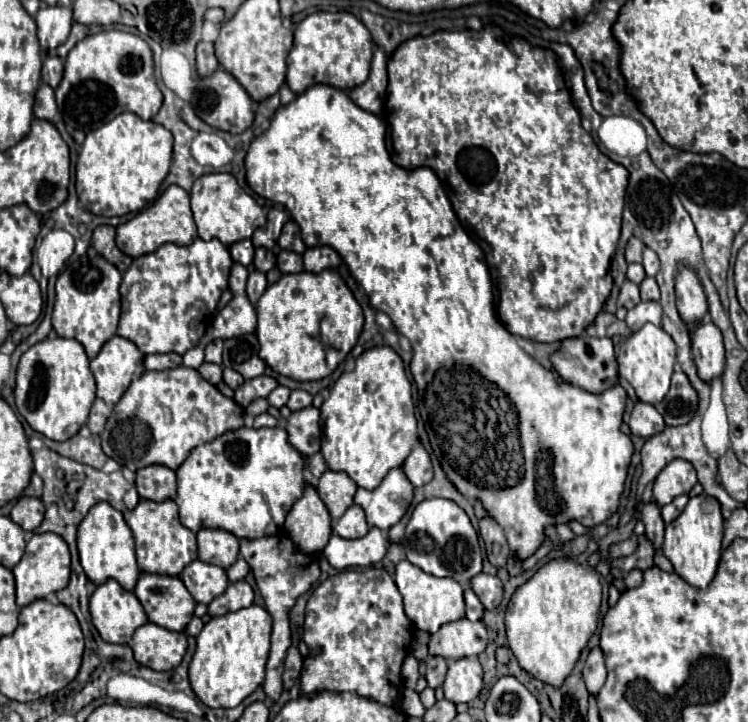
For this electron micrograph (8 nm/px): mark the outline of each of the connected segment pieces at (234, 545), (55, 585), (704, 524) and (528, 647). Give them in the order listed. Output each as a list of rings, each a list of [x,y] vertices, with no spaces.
[[[201,529],[197,543],[199,559],[223,569],[231,567],[239,555],[239,539],[225,529]]]
[[[35,533],[21,557],[21,561],[13,567],[13,575],[17,581],[17,605],[25,607],[35,599],[45,599],[51,593],[57,593],[65,589],[69,583],[71,573],[71,553],[63,537],[57,537],[57,533]]]
[[[709,495],[693,497],[683,513],[665,527],[663,555],[671,561],[675,573],[689,585],[705,589],[717,573],[717,563],[721,557],[721,539],[723,539],[723,517],[721,505]]]
[[[559,557],[539,567],[531,579],[517,587],[507,605],[507,639],[519,665],[533,677],[559,687],[597,629],[599,605],[601,581],[589,563]]]

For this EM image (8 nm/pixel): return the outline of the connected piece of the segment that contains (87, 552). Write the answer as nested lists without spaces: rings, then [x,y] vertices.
[[[101,501],[89,509],[85,519],[79,523],[77,531],[77,547],[79,559],[87,573],[87,577],[99,585],[107,579],[115,579],[123,589],[133,591],[139,579],[139,567],[135,559],[135,541],[129,525],[123,519],[123,513],[113,509],[109,503]]]

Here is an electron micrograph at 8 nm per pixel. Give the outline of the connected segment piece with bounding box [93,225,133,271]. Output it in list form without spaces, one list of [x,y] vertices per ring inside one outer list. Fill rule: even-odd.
[[[99,225],[95,231],[93,231],[93,247],[109,261],[113,263],[119,271],[125,271],[129,265],[131,265],[131,257],[121,253],[115,245],[115,227],[111,225]]]

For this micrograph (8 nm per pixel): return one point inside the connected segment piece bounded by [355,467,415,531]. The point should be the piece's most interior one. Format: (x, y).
(384, 506)

